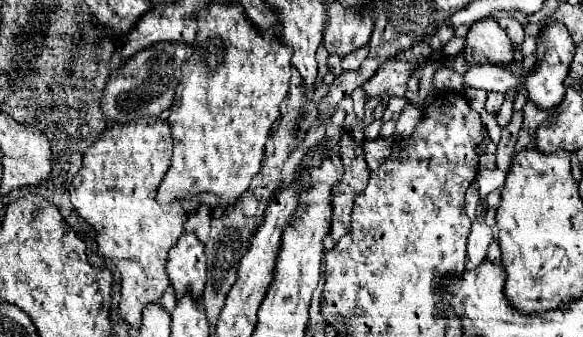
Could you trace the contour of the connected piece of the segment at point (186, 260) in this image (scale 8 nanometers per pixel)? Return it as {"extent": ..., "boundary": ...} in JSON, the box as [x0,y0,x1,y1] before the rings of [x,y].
{"extent":[167,233,205,299],"boundary":[[[183,233],[167,257],[169,281],[175,287],[177,299],[183,293],[199,297],[205,287],[205,245],[195,233]]]}

